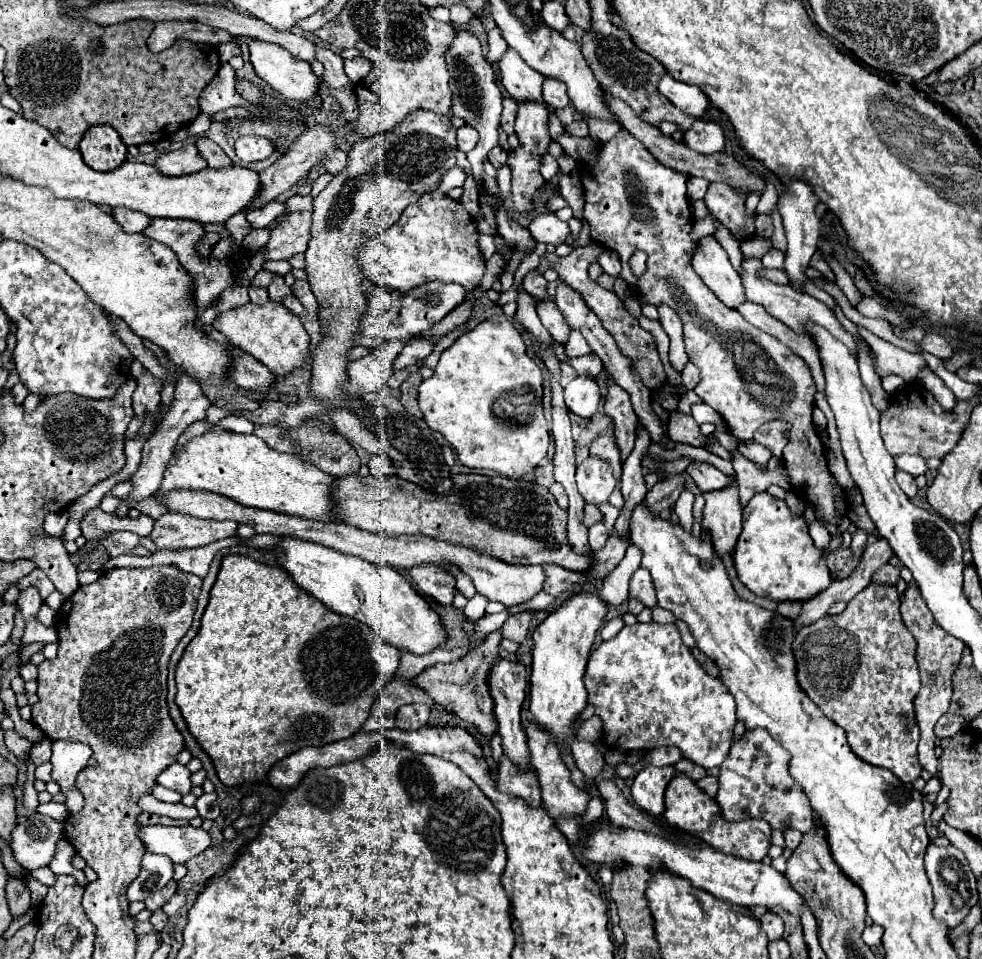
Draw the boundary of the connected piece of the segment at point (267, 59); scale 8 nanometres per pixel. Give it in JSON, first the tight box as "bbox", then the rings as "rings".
{"bbox":[250,39,322,103],"rings":[[[256,39],[256,41],[250,43],[250,61],[252,61],[254,71],[258,73],[258,77],[262,77],[284,99],[306,103],[306,101],[314,99],[318,95],[322,79],[314,75],[310,63],[294,57],[288,49],[284,49],[280,45],[274,45],[274,43],[266,43],[266,41],[258,41]]]}

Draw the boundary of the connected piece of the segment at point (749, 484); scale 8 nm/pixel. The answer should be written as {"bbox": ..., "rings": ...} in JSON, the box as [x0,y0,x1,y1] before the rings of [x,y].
{"bbox":[730,449,790,505],"rings":[[[738,449],[730,451],[732,455],[732,465],[738,477],[738,485],[740,485],[740,501],[742,505],[746,505],[756,493],[766,491],[770,485],[778,485],[784,489],[790,489],[790,477],[784,467],[779,467],[773,471],[760,471],[752,461],[748,461],[746,457],[740,455]]]}

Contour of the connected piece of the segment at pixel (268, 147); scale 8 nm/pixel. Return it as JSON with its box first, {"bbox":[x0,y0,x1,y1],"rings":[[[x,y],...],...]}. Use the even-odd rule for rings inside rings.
{"bbox":[234,137,276,163],"rings":[[[240,137],[236,141],[234,149],[236,149],[236,155],[242,161],[248,161],[248,163],[262,161],[262,159],[270,157],[276,151],[274,141],[270,141],[266,137]]]}

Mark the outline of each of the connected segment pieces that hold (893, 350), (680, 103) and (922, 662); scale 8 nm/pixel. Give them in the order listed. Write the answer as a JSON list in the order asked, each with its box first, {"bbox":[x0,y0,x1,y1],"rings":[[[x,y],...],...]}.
[{"bbox":[856,325,926,381],"rings":[[[856,325],[858,333],[864,337],[864,341],[876,349],[876,357],[880,357],[880,373],[886,375],[900,375],[904,381],[914,381],[916,373],[926,365],[926,361],[922,359],[920,353],[908,353],[884,339],[880,339],[878,335],[870,333],[866,327]]]},{"bbox":[658,73,710,119],"rings":[[[668,73],[666,77],[660,81],[658,85],[660,93],[672,101],[682,113],[694,117],[694,119],[700,119],[708,107],[710,107],[710,101],[708,101],[708,95],[698,87],[698,85],[688,85],[688,83],[680,83],[676,79],[672,79]]]},{"bbox":[900,587,966,775],"rings":[[[908,587],[902,595],[902,605],[900,605],[900,613],[902,619],[906,623],[906,627],[912,631],[912,635],[916,637],[918,649],[916,649],[916,657],[918,657],[918,665],[920,665],[920,679],[922,679],[922,687],[920,693],[916,697],[916,721],[920,725],[920,745],[918,745],[918,759],[920,765],[930,771],[930,775],[936,775],[938,771],[938,757],[934,753],[934,743],[936,743],[936,735],[934,735],[934,725],[936,721],[948,711],[948,703],[952,697],[952,673],[962,657],[962,651],[966,649],[966,643],[948,635],[940,625],[936,625],[930,609],[926,607],[926,601],[920,595],[918,587]]]}]

